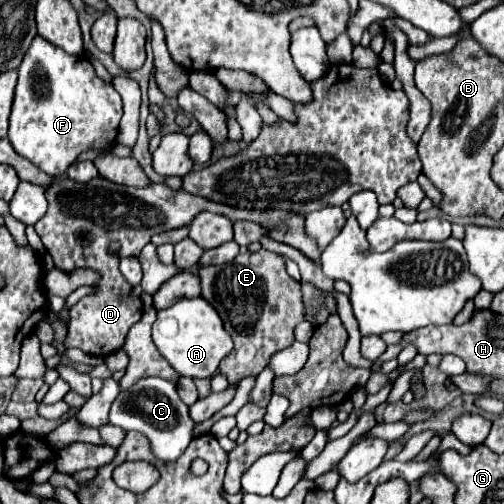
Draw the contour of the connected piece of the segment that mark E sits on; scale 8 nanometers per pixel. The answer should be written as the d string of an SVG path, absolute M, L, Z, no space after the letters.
M259 249L257 253L241 253L227 265L203 267L199 271L199 281L201 281L201 297L207 303L211 303L213 309L219 313L225 331L233 337L235 343L233 351L219 365L219 371L229 379L229 383L239 383L243 377L259 375L277 351L289 347L295 341L293 329L297 327L297 323L303 321L305 305L303 305L301 285L287 273L281 255L275 255L265 249Z

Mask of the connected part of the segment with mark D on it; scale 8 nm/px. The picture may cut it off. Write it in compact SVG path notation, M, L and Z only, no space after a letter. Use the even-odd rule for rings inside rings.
M55 177L55 185L51 185L51 189L47 189L47 201L49 201L49 211L47 215L35 223L35 231L41 237L47 253L53 257L53 263L57 269L61 269L63 273L71 273L75 269L93 269L99 273L99 281L95 283L95 293L91 297L83 297L77 305L73 305L71 309L71 321L69 321L69 333L65 339L67 347L77 347L89 355L97 355L97 357L107 357L113 351L117 351L119 347L123 347L125 337L129 333L129 329L139 321L141 313L143 313L143 305L141 299L129 297L131 295L131 285L127 283L127 279L121 275L119 271L119 259L123 257L137 257L141 253L141 249L151 241L151 237L155 233L163 233L163 231L171 231L183 225L189 225L193 221L195 215L199 215L201 211L211 211L211 213L219 213L225 215L227 219L235 221L253 221L259 223L265 231L267 237L279 241L279 243L287 243L295 249L299 249L307 259L311 259L313 263L321 265L319 257L319 245L315 243L315 239L311 239L305 233L305 215L303 213L293 213L293 211L281 211L281 209L237 209L237 207L229 207L223 203L213 203L207 201L203 197L197 195L189 195L183 191L173 193L167 185L147 185L143 189L137 187L125 187L125 185L115 185L111 181L103 181L101 177L95 177L93 181L89 181L87 185L77 185L71 179L57 179ZM111 241L119 241L121 243L121 253L119 255L109 255L107 247Z

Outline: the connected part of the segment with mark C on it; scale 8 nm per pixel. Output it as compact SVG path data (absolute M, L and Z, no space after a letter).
M143 377L127 391L121 391L111 405L109 423L123 427L125 431L141 431L149 437L155 457L161 461L175 461L183 455L193 437L197 423L189 417L189 407L181 401L175 385L161 377Z

